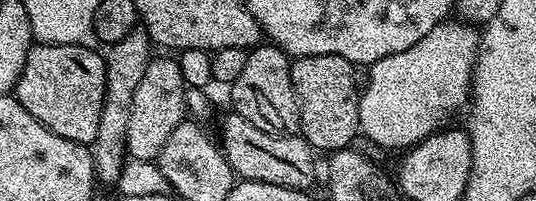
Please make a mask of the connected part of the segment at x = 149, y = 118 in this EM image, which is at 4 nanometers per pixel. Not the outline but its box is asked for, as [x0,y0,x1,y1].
[126,56,187,161]

